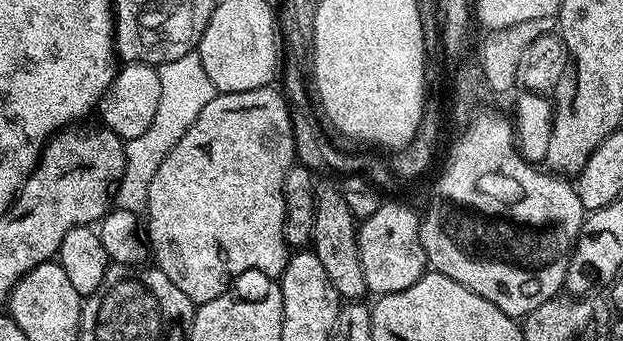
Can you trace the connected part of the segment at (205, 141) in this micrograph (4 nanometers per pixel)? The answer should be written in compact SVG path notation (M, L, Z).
M263 86L250 92L234 92L233 94L217 93L215 98L198 112L198 120L190 124L186 136L174 144L174 148L162 160L162 168L154 172L154 180L150 180L148 189L148 209L146 211L146 241L150 247L151 257L155 265L194 304L209 302L218 297L219 294L225 293L229 289L235 278L240 278L243 274L248 274L251 270L257 270L260 274L269 274L267 277L272 280L279 279L280 273L286 268L290 257L290 247L284 240L284 193L282 192L282 180L286 180L286 172L297 161L296 145L292 135L292 116L290 107L286 101L285 95L279 89L272 86Z

